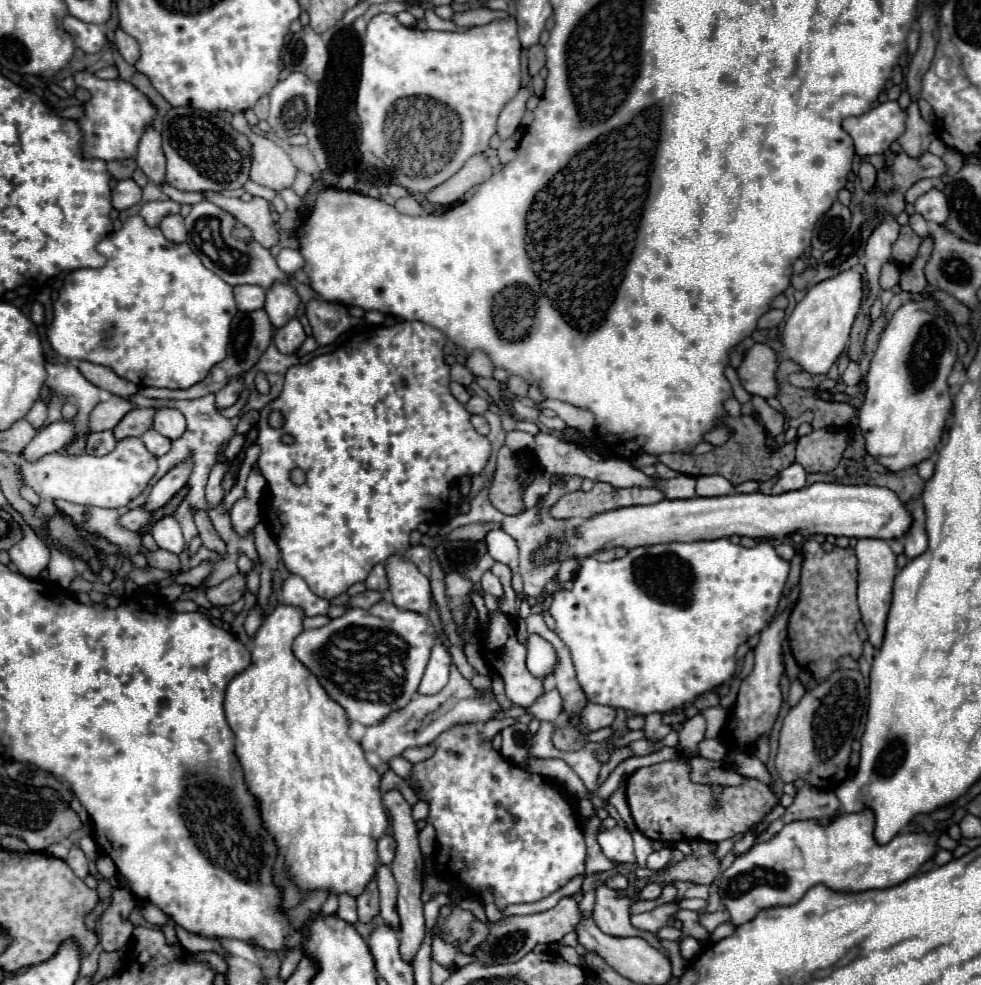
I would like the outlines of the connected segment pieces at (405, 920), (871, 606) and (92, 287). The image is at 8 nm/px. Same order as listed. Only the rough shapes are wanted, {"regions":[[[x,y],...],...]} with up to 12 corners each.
{"regions":[[[398,791],[384,807],[392,815],[402,921],[400,955],[412,965],[426,921],[420,901],[422,853],[412,807]],[[858,539],[858,605],[880,649],[896,577],[882,539]],[[140,215],[66,275],[64,359],[190,389],[226,357],[232,287]]]}

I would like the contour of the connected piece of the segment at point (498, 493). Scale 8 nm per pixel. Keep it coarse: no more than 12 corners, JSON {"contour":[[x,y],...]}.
{"contour":[[498,451],[488,497],[506,513],[524,511],[522,465],[534,465],[534,453]]}

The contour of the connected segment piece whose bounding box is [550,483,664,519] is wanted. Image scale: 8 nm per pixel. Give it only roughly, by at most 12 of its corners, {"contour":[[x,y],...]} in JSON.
{"contour":[[654,487],[572,491],[550,507],[554,519],[586,519],[628,505],[650,505]]}

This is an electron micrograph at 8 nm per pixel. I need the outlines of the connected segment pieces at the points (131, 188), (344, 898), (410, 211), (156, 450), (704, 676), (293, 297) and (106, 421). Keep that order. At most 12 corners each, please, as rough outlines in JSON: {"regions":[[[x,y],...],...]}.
{"regions":[[[132,179],[112,189],[112,207],[118,211],[136,205],[142,189]],[[338,895],[336,915],[348,923],[358,921],[356,897]],[[412,195],[398,199],[394,207],[404,215],[426,213]],[[154,429],[142,435],[146,449],[156,457],[170,451],[168,437]],[[730,539],[586,557],[554,593],[586,697],[734,675],[790,561]],[[276,283],[266,291],[266,313],[278,329],[294,319],[298,295]],[[112,395],[90,413],[90,431],[114,429],[136,405]]]}

